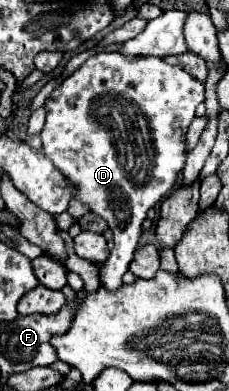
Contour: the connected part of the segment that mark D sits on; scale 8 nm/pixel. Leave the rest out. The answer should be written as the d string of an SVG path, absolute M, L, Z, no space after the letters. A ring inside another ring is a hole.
M112 51L112 53L100 53L100 55L90 57L80 69L76 69L70 77L66 77L64 83L60 87L56 87L52 91L52 95L46 99L46 103L44 103L46 105L46 125L44 125L42 133L40 133L44 153L78 187L76 199L88 203L90 205L90 211L94 211L96 215L106 217L108 227L114 233L114 249L110 251L110 257L100 267L100 283L102 283L102 287L106 287L106 291L116 291L116 289L120 289L124 285L122 275L128 271L128 265L130 265L130 261L134 257L134 251L138 247L138 239L140 239L140 233L142 233L140 231L142 229L142 221L146 219L148 209L152 205L156 205L174 187L178 173L184 169L184 161L186 161L186 141L184 141L184 135L188 131L190 121L194 119L196 107L202 101L204 101L204 85L198 83L194 77L190 77L186 71L182 71L178 65L168 65L166 61L162 61L158 57L134 57L134 59L128 59L128 57L122 57L116 51Z

